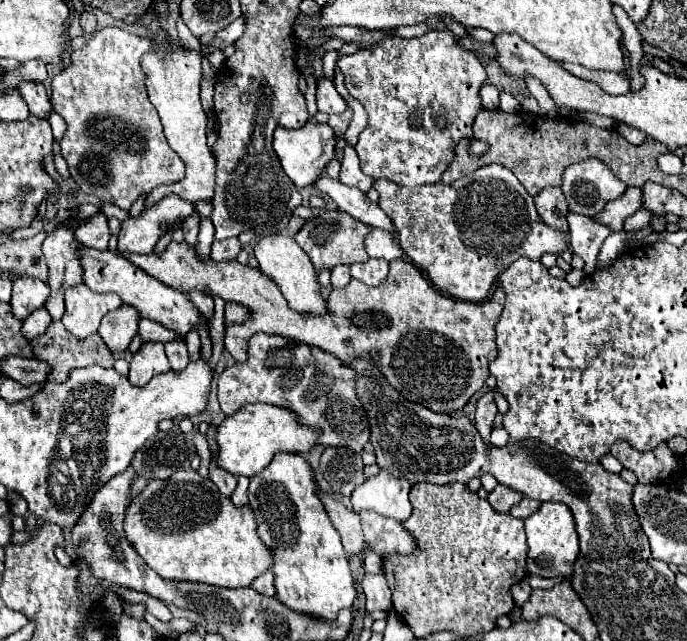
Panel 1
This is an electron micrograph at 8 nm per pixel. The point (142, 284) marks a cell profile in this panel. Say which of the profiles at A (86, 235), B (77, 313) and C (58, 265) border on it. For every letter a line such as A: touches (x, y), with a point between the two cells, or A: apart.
A: touches (92, 247)
B: touches (103, 292)
C: touches (79, 262)

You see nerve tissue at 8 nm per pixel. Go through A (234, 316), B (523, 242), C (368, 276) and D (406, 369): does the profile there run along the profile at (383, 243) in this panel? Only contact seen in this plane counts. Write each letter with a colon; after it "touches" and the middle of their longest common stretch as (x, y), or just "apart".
A: apart
B: touches (399, 244)
C: touches (380, 258)
D: touches (396, 258)

